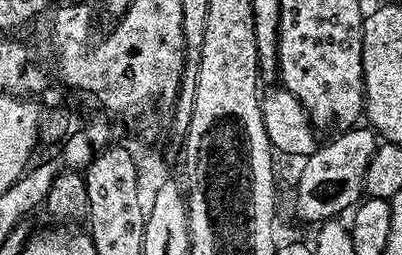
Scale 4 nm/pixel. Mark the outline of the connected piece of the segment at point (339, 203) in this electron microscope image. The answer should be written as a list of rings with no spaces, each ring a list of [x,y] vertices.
[[[353,126],[343,134],[333,135],[336,137],[329,144],[321,143],[303,161],[304,169],[296,180],[296,212],[311,226],[343,217],[343,212],[355,209],[365,195],[366,166],[370,164],[378,137],[371,127],[360,127]]]

